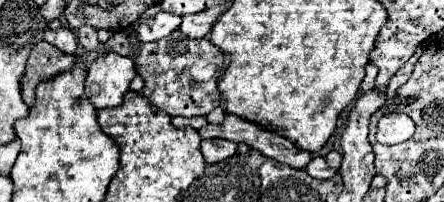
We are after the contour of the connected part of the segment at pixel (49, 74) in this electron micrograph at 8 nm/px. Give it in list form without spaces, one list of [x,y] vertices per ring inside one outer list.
[[[39,42],[29,56],[27,72],[23,76],[23,100],[27,106],[35,104],[35,88],[39,82],[49,80],[75,66],[75,56],[63,54],[47,42]]]

